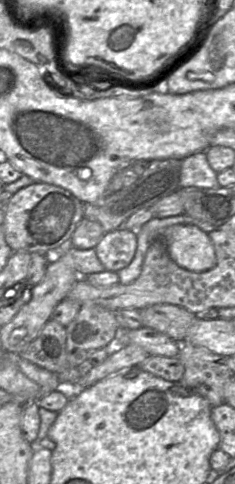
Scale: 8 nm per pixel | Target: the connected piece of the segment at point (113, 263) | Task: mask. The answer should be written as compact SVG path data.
M117 229L105 233L95 251L107 271L118 272L132 262L137 241L137 231Z

